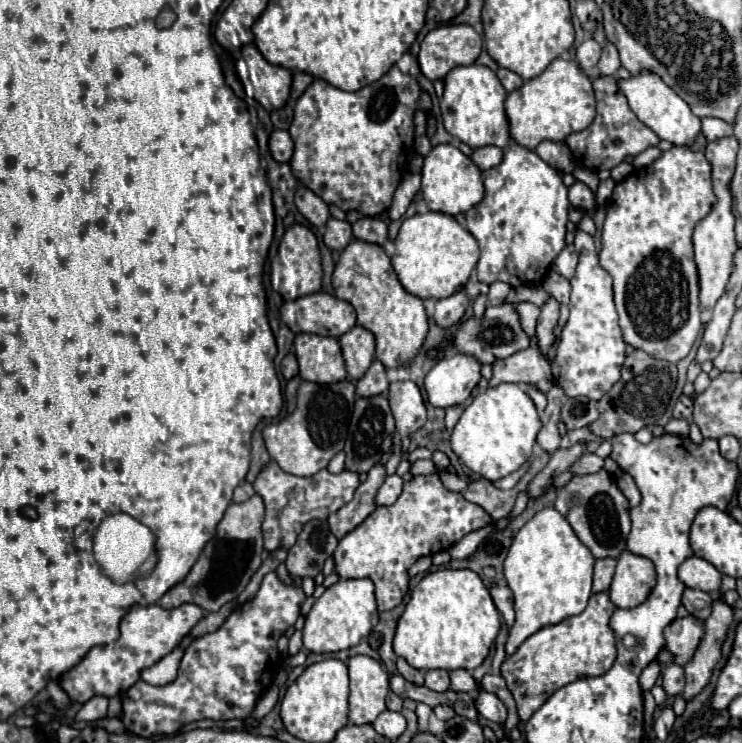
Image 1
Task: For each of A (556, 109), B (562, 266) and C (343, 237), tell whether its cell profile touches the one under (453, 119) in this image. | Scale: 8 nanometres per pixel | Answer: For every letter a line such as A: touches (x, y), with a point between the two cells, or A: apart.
A: touches (507, 119)
B: apart
C: apart

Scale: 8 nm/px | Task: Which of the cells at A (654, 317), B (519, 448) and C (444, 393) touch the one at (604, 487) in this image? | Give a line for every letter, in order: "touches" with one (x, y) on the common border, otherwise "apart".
A: apart
B: apart
C: apart

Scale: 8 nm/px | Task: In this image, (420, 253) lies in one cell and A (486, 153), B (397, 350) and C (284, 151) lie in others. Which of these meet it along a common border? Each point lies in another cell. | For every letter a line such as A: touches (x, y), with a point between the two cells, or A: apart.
A: apart
B: touches (401, 283)
C: apart

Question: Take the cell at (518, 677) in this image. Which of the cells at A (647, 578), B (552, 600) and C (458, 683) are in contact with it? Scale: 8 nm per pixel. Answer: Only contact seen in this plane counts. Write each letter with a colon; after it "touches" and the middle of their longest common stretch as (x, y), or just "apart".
A: touches (611, 599)
B: touches (550, 625)
C: apart

